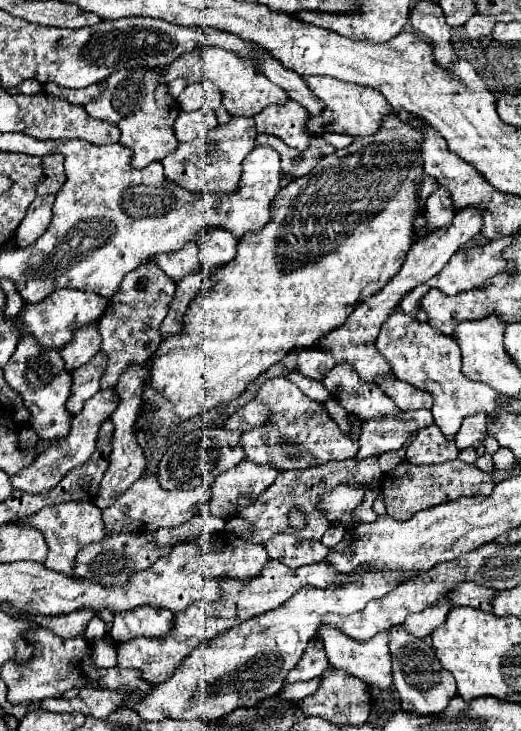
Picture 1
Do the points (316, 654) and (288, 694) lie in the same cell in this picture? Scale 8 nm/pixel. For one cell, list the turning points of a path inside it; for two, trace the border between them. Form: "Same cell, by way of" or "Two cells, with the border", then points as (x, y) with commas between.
Two cells, with the border (285, 686), (295, 682), (307, 681), (312, 680), (316, 677), (320, 677)

